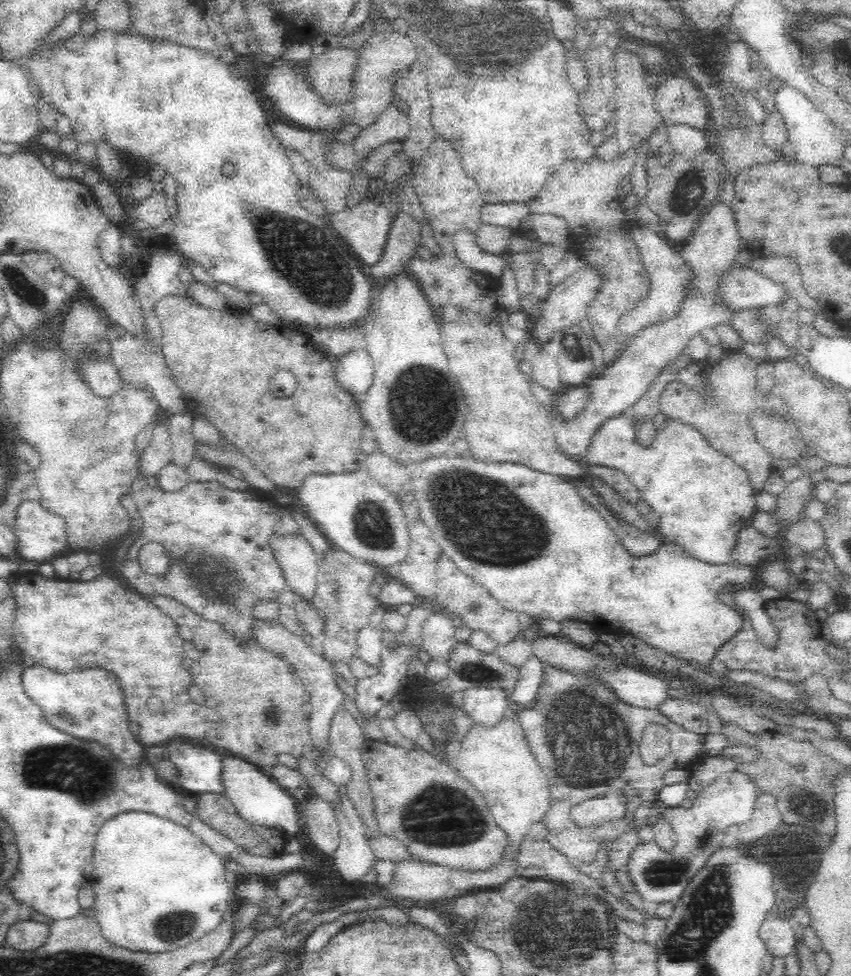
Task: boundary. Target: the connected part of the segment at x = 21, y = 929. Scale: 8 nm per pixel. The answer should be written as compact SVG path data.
M32 920L16 922L6 932L4 946L14 948L18 952L32 952L32 950L40 948L46 942L48 934L50 934L48 924L38 924L38 922L32 922Z

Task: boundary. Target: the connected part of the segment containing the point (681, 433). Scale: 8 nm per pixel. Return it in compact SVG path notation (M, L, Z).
M632 414L612 418L602 424L598 434L592 438L590 448L578 458L590 466L602 466L602 468L614 468L622 472L640 492L640 498L652 508L652 512L658 514L662 520L660 528L656 530L666 538L668 544L680 546L684 552L692 554L696 560L702 560L706 564L722 566L732 560L732 552L736 550L740 536L744 530L752 528L752 522L756 520L756 514L760 512L758 506L758 490L752 484L752 476L746 468L738 466L734 460L730 460L726 454L714 450L708 440L702 438L700 430L692 424L676 418L668 418L666 426L652 436L652 444L642 444L638 440L632 422Z

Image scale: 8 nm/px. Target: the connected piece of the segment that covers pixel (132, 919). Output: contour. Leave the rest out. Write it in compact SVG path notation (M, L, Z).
M124 812L104 824L94 844L94 872L90 876L96 898L96 912L102 936L116 948L144 954L160 954L184 948L202 940L224 922L226 902L232 890L226 882L226 864L204 846L204 842L188 828L142 812Z

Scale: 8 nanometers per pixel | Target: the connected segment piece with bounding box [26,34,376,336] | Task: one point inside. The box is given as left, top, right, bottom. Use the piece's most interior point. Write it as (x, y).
(176, 107)

